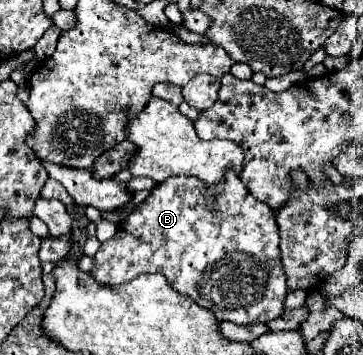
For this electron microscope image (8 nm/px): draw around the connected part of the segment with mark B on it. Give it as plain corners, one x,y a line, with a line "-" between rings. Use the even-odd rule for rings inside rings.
227,170
225,174
225,182
221,182
219,186
205,186
203,182
199,182
197,178
185,178
185,176
173,176
173,178
167,178
165,182
161,182
153,194
137,204
131,214
119,222
119,228
117,228
117,234
103,242
101,248
97,250
97,254
93,256
93,268
89,270
89,274
103,286
119,286
119,284
125,284
133,278
137,278
139,274
147,274
147,272
157,272
157,274
163,274
167,278
167,282
179,292
179,294
185,294
189,296
193,302
197,302
201,308
207,308
211,310
219,322
227,320
227,322
233,322
233,324
255,324
255,322
261,322
261,324
267,324
275,318
279,318
283,314
283,298
287,296
287,288
285,288
285,274
283,274
283,266
281,266
281,256
279,256
279,230
277,230
277,224
275,224
275,216
273,216
273,210
267,206
267,204
261,204
259,200
255,200
249,190
245,188
245,184
241,182
241,178
233,172
233,170

